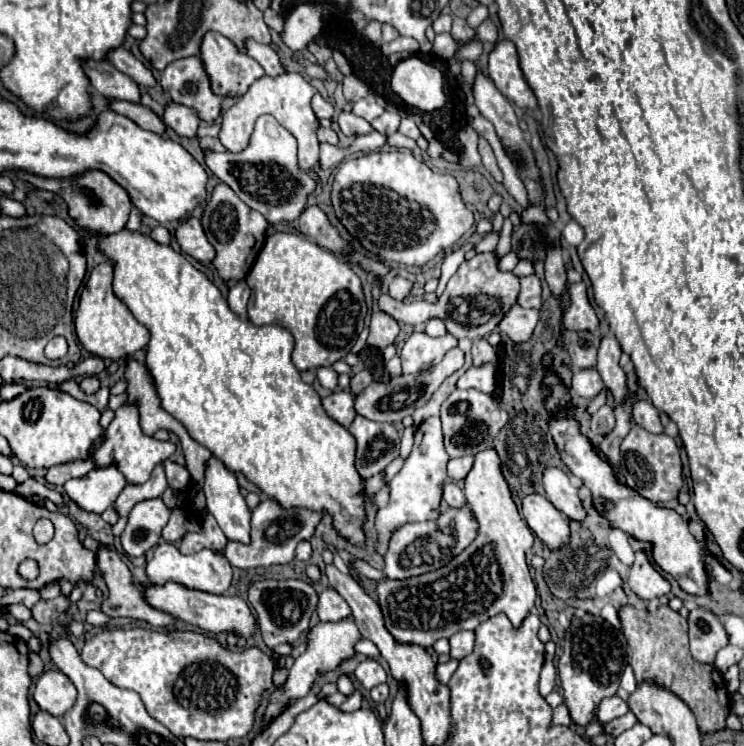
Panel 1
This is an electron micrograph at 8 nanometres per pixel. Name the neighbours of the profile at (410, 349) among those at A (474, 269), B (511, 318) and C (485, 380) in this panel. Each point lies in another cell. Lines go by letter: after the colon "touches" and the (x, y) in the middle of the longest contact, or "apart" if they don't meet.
A: touches (452, 336)
B: apart
C: apart

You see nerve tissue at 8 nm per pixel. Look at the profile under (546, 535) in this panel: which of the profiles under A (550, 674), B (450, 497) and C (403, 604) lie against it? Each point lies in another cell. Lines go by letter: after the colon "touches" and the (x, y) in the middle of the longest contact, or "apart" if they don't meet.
A: apart
B: apart
C: touches (526, 523)

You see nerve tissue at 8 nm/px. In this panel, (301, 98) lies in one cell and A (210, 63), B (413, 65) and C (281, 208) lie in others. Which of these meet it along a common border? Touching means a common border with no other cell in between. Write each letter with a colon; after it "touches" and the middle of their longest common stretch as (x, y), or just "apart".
A: touches (251, 85)
B: apart
C: touches (283, 128)

